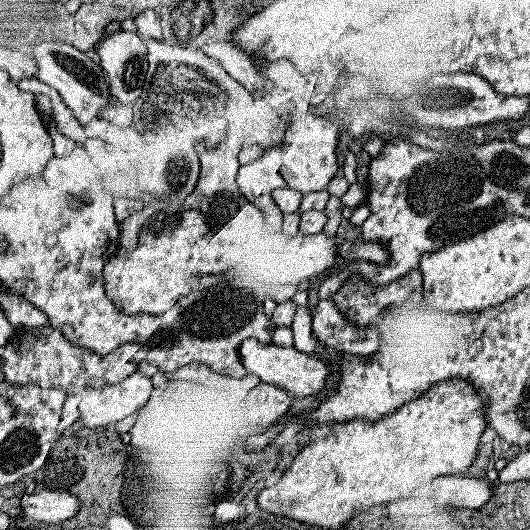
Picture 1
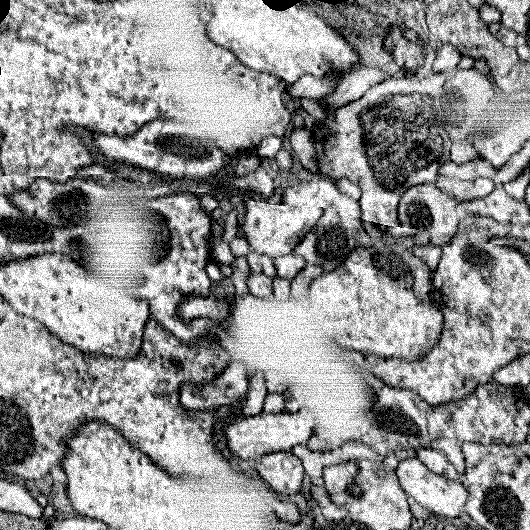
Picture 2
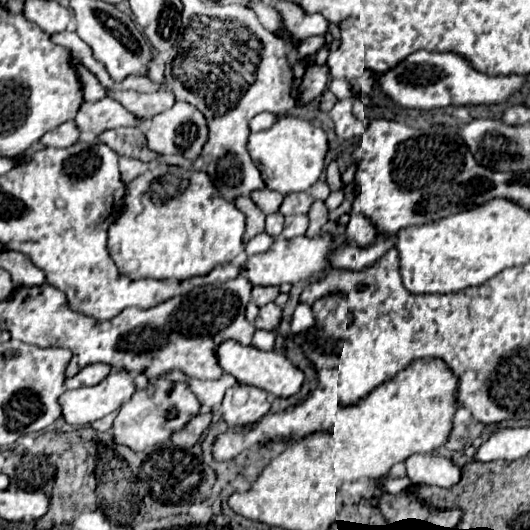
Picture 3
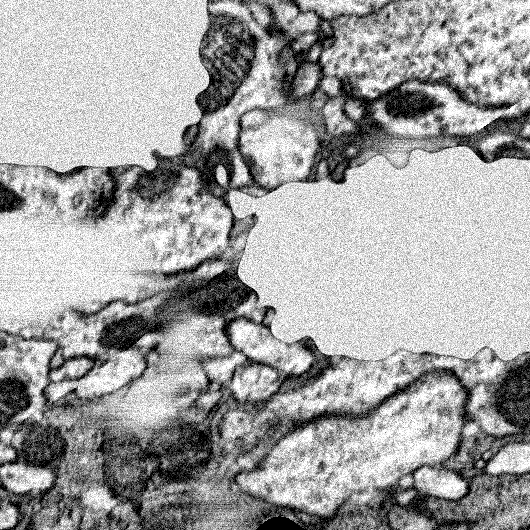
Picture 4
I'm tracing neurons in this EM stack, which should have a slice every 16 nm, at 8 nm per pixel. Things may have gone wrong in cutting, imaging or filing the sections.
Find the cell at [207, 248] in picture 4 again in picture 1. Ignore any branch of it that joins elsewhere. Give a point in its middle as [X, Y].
[168, 262]

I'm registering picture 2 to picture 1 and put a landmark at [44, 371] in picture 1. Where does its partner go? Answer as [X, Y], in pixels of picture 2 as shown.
[488, 428]

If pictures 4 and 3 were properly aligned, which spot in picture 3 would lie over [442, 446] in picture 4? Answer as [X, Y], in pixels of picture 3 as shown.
[433, 434]

